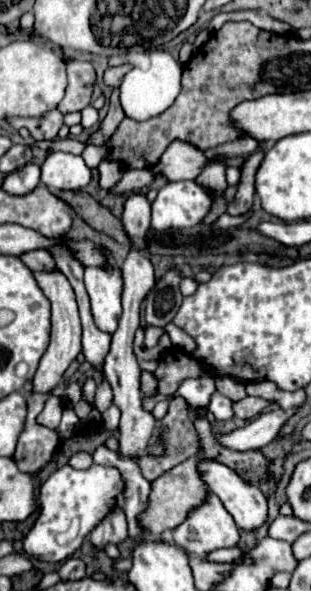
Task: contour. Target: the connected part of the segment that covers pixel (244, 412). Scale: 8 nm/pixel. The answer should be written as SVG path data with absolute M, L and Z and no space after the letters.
M247 396L247 398L239 400L239 402L235 402L235 404L233 404L233 410L235 410L235 416L237 416L237 418L251 420L251 418L253 418L253 416L257 416L265 406L269 406L269 402L267 402L267 400Z

